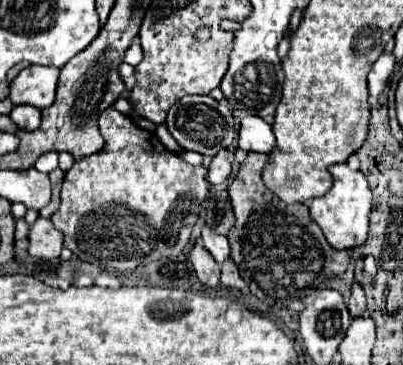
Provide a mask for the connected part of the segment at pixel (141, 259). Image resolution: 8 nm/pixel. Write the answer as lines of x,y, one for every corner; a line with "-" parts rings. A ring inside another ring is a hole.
114,106
102,112
98,122
104,146
96,154
76,160
66,172
60,192
62,204
50,218
54,228
62,232
64,246
80,260
110,272
134,270
164,256
178,256
190,242
200,204
208,198
210,182
206,180
206,168
186,164
178,154
166,150
156,134
142,130
130,116
120,114

